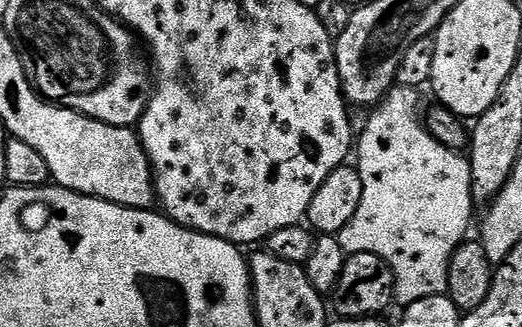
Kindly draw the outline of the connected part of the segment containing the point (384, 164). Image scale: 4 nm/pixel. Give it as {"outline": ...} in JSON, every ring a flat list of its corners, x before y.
{"outline":[[394,84,381,104,372,110,365,130,360,130,355,141,355,167,363,179,363,199,359,199,359,211,336,234,346,255,374,253,391,267,393,295,396,304,409,306,427,296,448,294,447,267,451,255,466,240,469,224,473,221,475,202,471,191,471,167,468,156,456,149,448,149,425,128,422,118,416,117,422,94,411,87]]}

